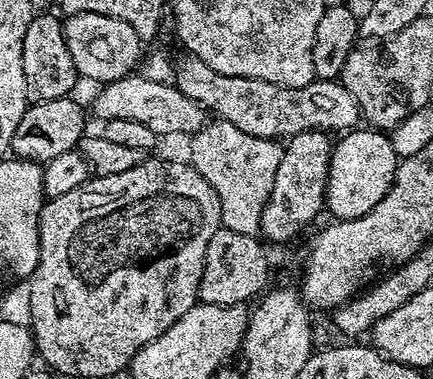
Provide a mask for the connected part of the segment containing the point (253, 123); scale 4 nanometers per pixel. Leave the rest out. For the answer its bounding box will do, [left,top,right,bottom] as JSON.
[175,56,359,140]

